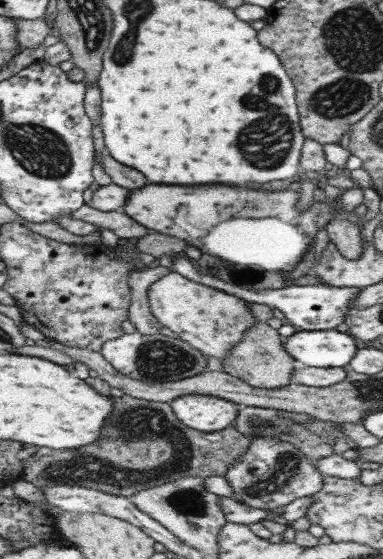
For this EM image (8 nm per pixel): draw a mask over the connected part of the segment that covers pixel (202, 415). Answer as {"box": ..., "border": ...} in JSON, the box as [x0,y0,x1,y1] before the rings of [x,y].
{"box":[171,395,242,432],"border":[[[184,395],[171,402],[177,418],[204,432],[223,431],[232,426],[242,407],[233,400],[212,395]]]}

